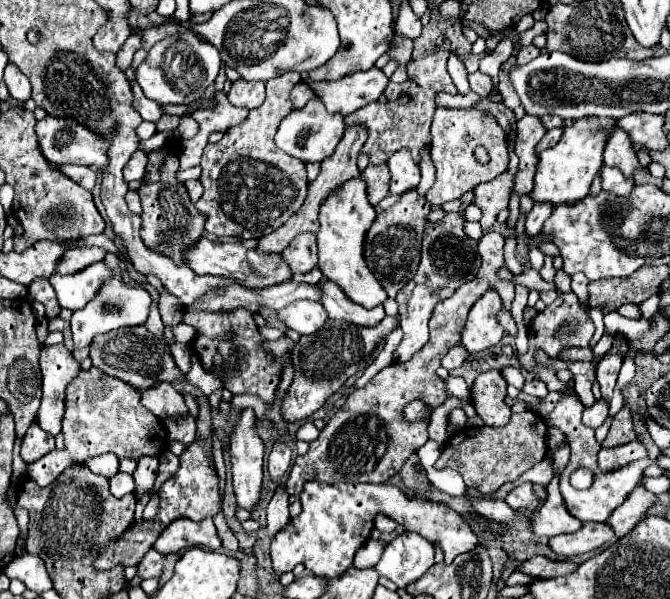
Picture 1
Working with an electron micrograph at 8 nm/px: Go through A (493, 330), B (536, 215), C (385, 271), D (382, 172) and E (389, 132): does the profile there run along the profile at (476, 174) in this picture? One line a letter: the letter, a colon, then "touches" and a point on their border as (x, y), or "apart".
A: apart
B: apart
C: touches (429, 200)
D: apart
E: touches (430, 134)

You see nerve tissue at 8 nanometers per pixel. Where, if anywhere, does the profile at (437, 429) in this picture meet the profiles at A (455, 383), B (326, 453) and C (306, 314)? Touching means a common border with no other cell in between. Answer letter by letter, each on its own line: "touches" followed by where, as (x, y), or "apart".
A: touches (459, 397)
B: touches (442, 403)
C: apart

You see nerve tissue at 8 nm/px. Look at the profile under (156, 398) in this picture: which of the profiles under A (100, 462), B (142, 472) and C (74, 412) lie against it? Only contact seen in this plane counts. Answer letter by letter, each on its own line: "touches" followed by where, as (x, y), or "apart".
A: apart
B: apart
C: touches (146, 407)

